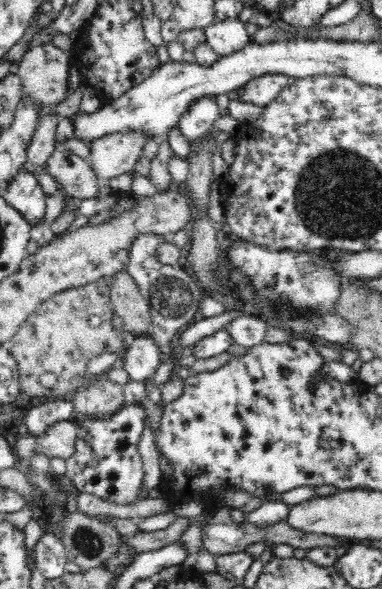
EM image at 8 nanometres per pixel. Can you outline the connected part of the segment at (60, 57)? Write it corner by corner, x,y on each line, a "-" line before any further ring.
54,44
30,46
16,66
16,74
21,79
23,95
37,101
42,106
62,103
68,94
68,73
72,56

